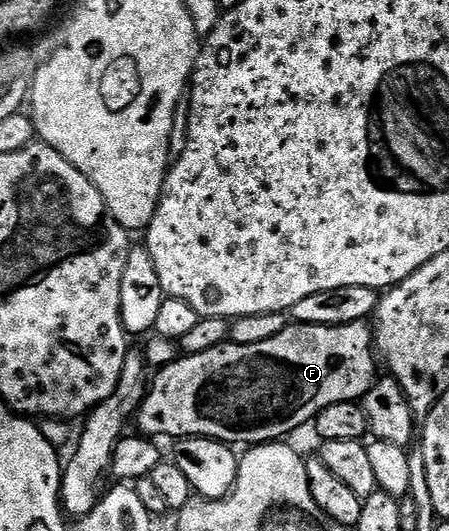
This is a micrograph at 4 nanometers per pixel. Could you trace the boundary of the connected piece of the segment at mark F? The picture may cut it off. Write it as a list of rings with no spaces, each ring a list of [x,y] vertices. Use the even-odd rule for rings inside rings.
[[[353,322],[347,326],[303,326],[301,324],[287,324],[276,336],[270,340],[260,340],[260,344],[223,344],[212,348],[208,352],[199,354],[188,354],[178,356],[167,366],[161,367],[158,374],[153,375],[146,391],[146,399],[138,408],[136,423],[143,435],[158,436],[154,434],[163,434],[169,440],[179,438],[214,438],[218,442],[235,444],[234,442],[246,442],[245,444],[261,444],[263,442],[273,442],[275,440],[285,439],[285,434],[290,434],[293,430],[298,430],[302,425],[313,423],[318,417],[318,413],[332,404],[344,404],[345,402],[358,402],[365,398],[367,392],[374,387],[376,373],[374,374],[374,358],[376,362],[376,350],[372,345],[372,330],[366,322]]]

